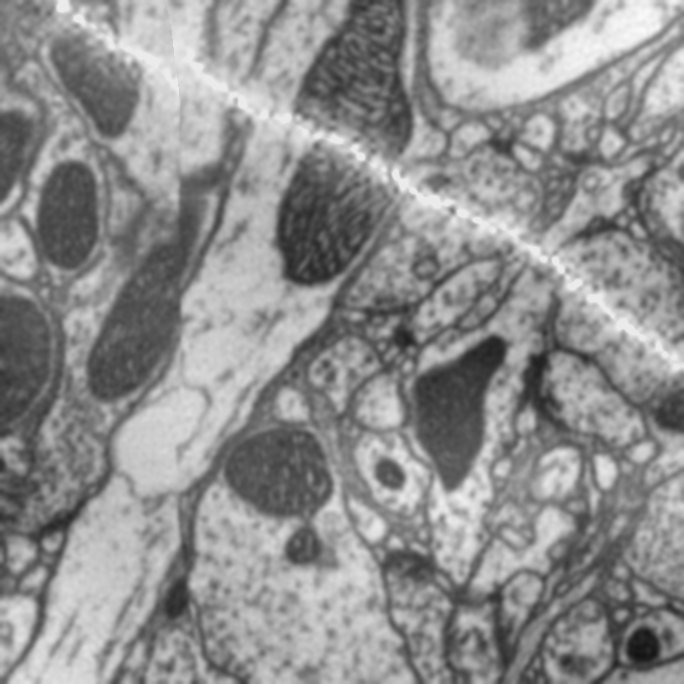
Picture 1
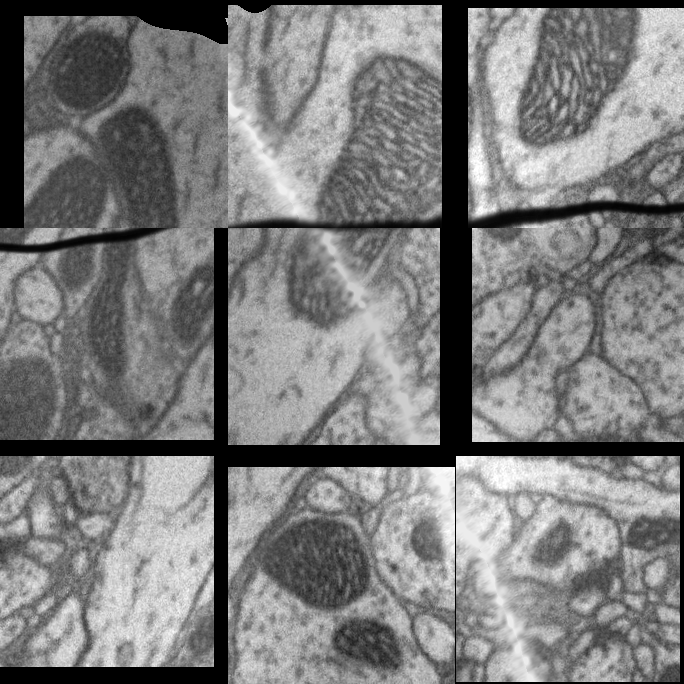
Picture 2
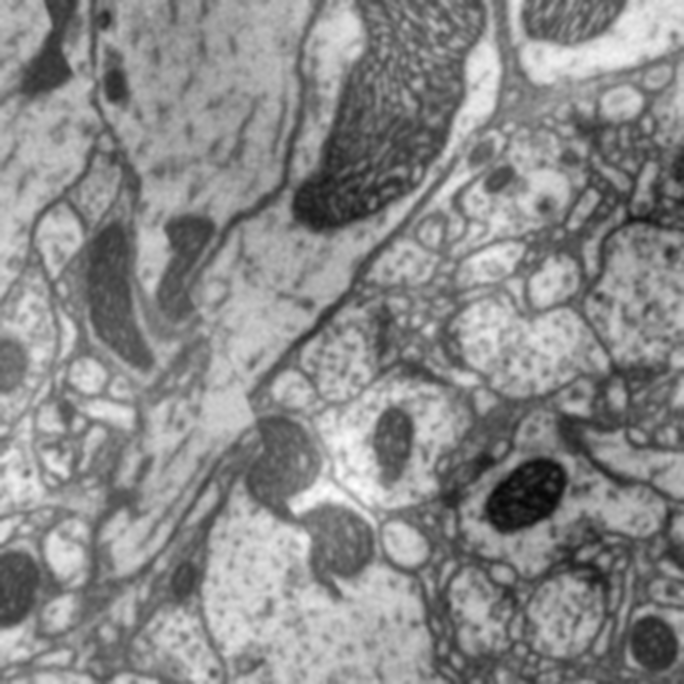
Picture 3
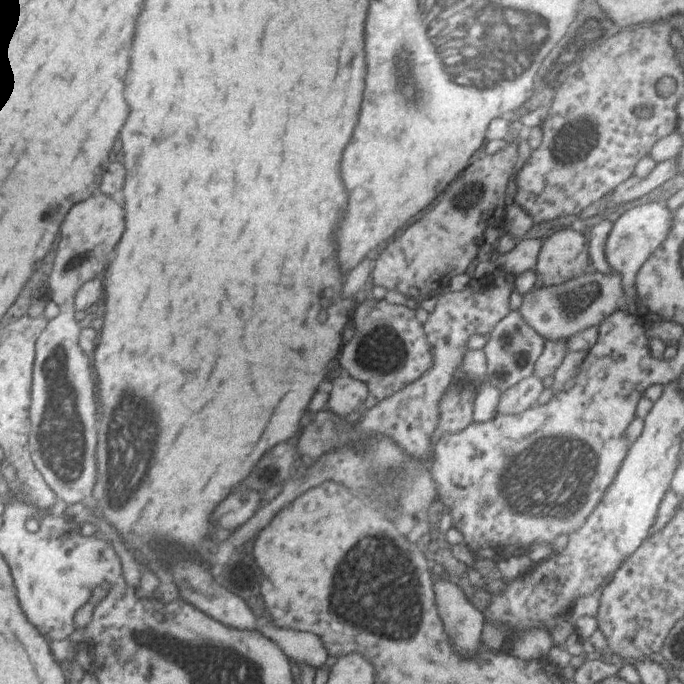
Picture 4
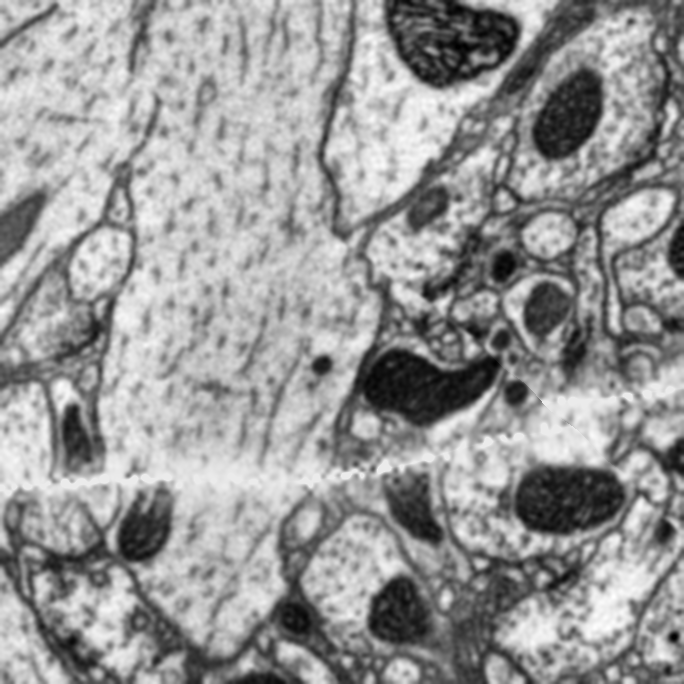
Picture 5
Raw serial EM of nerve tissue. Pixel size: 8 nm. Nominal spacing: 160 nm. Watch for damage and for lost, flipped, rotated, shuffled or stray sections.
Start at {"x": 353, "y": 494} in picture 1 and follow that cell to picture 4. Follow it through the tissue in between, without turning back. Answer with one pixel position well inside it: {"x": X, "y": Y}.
{"x": 463, "y": 622}

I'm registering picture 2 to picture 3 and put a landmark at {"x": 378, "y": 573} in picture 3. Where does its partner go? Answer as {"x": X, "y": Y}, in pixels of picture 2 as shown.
{"x": 425, "y": 683}

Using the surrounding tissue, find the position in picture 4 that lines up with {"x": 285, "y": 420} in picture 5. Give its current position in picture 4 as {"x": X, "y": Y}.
{"x": 274, "y": 388}

